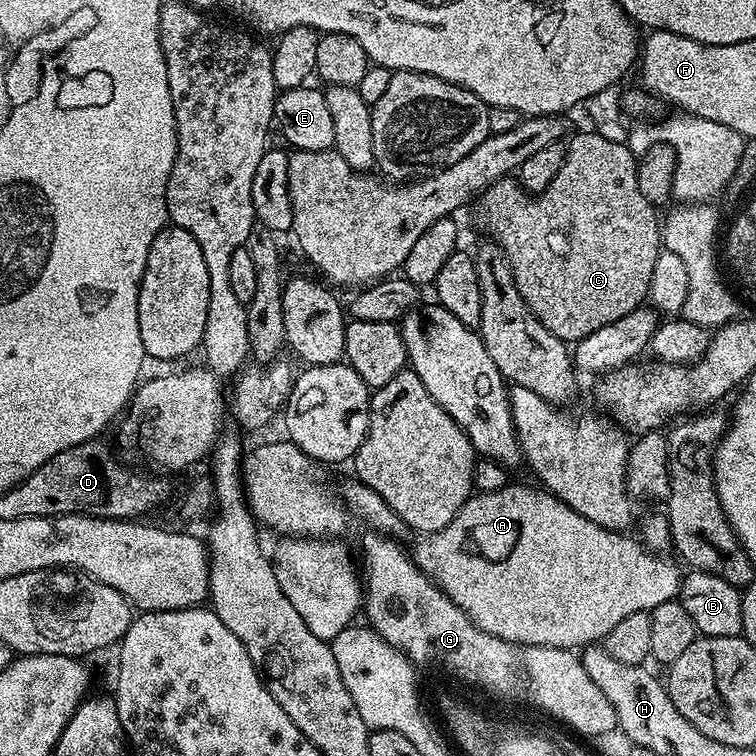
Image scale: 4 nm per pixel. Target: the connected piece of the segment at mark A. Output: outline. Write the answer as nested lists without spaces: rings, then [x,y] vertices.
[[[510,482],[502,490],[476,492],[469,496],[468,501],[460,507],[458,514],[445,528],[437,532],[425,532],[417,535],[415,537],[416,545],[411,545],[410,555],[412,559],[430,577],[432,583],[437,584],[486,634],[494,634],[494,638],[502,638],[508,644],[525,648],[580,650],[607,638],[610,630],[614,630],[614,626],[618,626],[618,622],[622,622],[622,618],[630,618],[630,614],[638,614],[639,612],[650,613],[664,602],[670,602],[679,597],[682,571],[680,572],[681,565],[675,559],[673,559],[674,561],[667,560],[669,558],[667,555],[645,548],[635,535],[632,537],[623,531],[603,528],[598,522],[592,522],[583,517],[582,514],[576,513],[550,492],[537,491],[527,488],[524,484]]]

